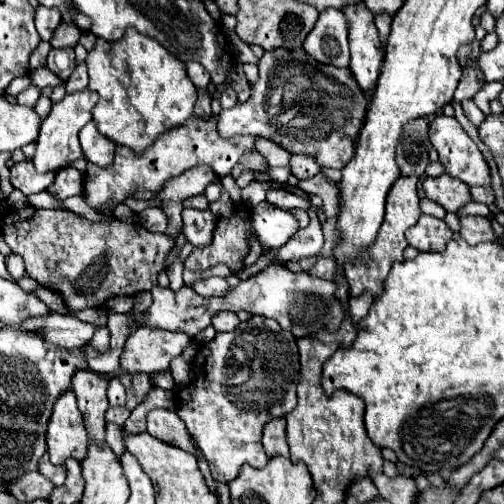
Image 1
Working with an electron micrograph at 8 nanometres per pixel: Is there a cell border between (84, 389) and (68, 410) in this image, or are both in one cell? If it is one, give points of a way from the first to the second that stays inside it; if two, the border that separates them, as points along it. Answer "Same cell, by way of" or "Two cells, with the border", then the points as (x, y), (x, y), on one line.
Two cells, with the border (70, 389), (72, 389), (73, 392), (75, 392), (76, 403), (79, 405), (80, 415), (83, 415), (83, 420), (88, 435), (90, 437)

